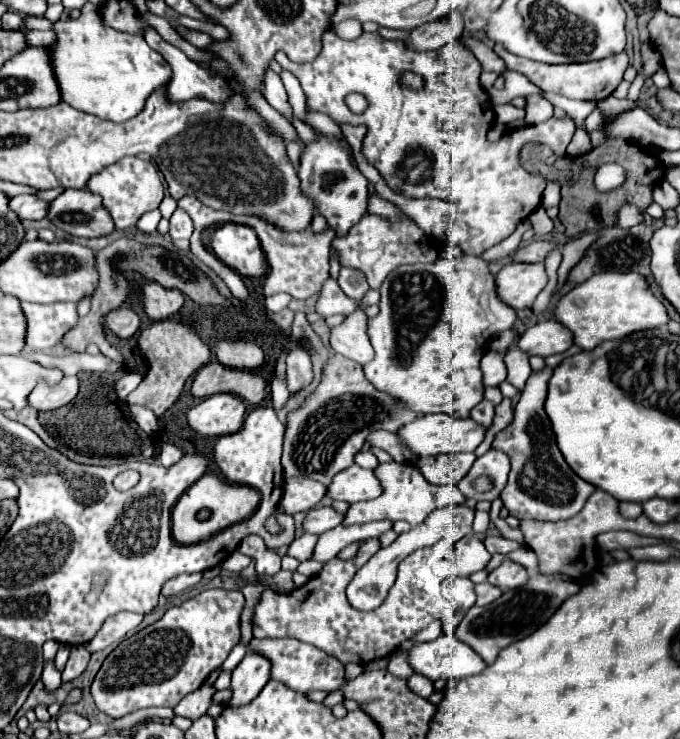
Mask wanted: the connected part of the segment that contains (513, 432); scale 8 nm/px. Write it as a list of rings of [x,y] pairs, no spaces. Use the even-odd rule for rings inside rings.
[[[544,367],[536,371],[526,381],[526,389],[514,409],[514,421],[496,435],[492,447],[498,447],[510,457],[512,471],[508,485],[504,487],[500,499],[504,507],[510,511],[512,517],[536,519],[536,521],[562,521],[574,517],[588,497],[596,491],[594,485],[580,479],[570,465],[564,461],[560,449],[556,447],[556,439],[550,427],[550,421],[544,413],[544,399],[546,399],[546,385],[552,375],[552,369]]]

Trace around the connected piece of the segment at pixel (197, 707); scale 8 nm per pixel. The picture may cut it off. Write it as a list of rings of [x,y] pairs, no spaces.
[[[202,685],[198,687],[196,691],[192,691],[190,695],[186,695],[180,705],[174,709],[176,715],[182,715],[182,717],[188,717],[188,719],[196,719],[200,717],[202,713],[208,711],[208,707],[212,705],[212,697],[214,697],[216,689],[210,687],[210,685]]]

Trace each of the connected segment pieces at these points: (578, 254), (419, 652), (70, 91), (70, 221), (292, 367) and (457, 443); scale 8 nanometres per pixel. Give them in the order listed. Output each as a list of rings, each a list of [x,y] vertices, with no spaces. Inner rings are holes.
[[[584,233],[582,237],[578,237],[578,239],[574,239],[574,241],[570,241],[570,243],[566,243],[564,247],[562,247],[562,263],[560,263],[560,269],[558,269],[558,287],[566,281],[566,275],[568,275],[568,271],[582,259],[582,255],[586,253],[586,249],[590,247],[590,243],[596,239],[598,235],[596,233]]]
[[[442,633],[438,639],[418,643],[408,649],[408,665],[414,673],[436,679],[464,679],[478,675],[486,663],[454,633]]]
[[[86,3],[84,13],[78,19],[70,23],[56,21],[52,23],[52,31],[56,33],[56,41],[48,45],[48,53],[50,53],[50,65],[54,69],[54,77],[60,89],[60,99],[84,113],[92,113],[110,121],[126,121],[134,117],[136,113],[140,113],[152,89],[168,83],[172,77],[170,65],[162,59],[160,53],[148,47],[148,43],[142,37],[134,37],[128,33],[114,31],[110,27],[104,27],[98,17],[98,5]]]
[[[66,189],[62,195],[58,195],[54,201],[48,203],[48,221],[54,223],[64,233],[76,235],[76,237],[100,237],[114,231],[114,223],[108,215],[108,211],[102,207],[102,201],[98,195],[90,193],[88,189]]]
[[[294,347],[286,355],[286,375],[288,375],[288,389],[296,393],[300,387],[312,381],[312,363],[304,349]]]
[[[446,413],[436,415],[424,415],[414,419],[408,425],[402,425],[396,433],[400,443],[410,449],[416,457],[436,457],[442,453],[462,453],[462,451],[474,451],[480,441],[484,439],[486,429],[478,425],[474,419],[460,419],[460,417],[448,417]]]

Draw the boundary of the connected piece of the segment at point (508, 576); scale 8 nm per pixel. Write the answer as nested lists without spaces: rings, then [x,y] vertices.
[[[504,559],[500,567],[496,567],[490,575],[488,575],[488,583],[500,587],[502,591],[508,591],[508,589],[516,589],[520,585],[524,585],[524,581],[528,581],[528,571],[510,561],[510,559]]]

